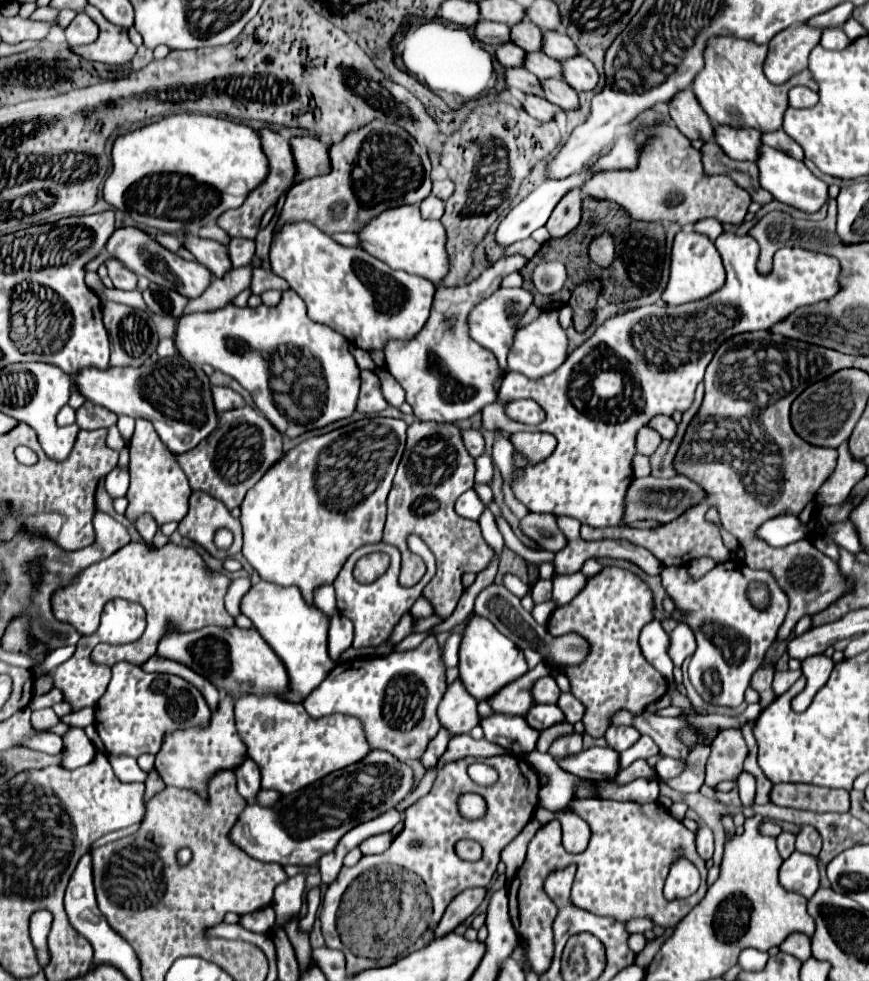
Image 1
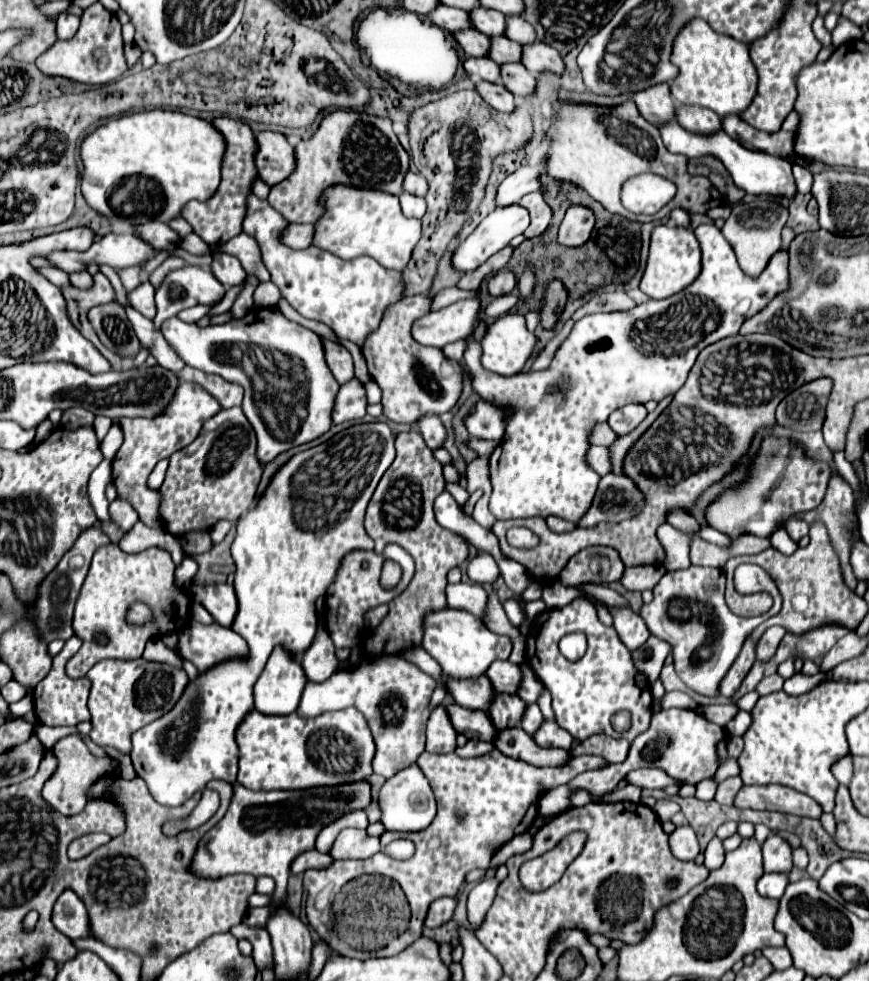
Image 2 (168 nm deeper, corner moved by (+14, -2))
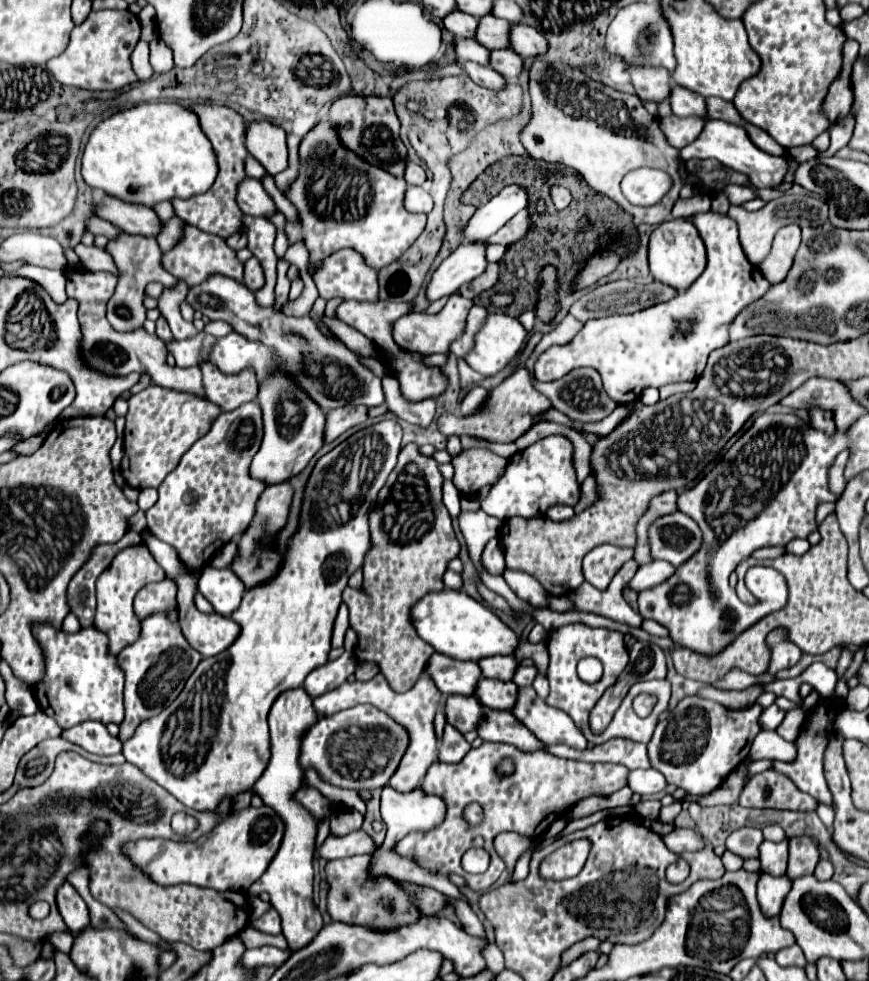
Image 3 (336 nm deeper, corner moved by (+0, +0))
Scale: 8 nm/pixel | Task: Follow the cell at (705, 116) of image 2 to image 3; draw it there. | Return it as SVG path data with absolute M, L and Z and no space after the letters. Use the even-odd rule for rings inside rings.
M672 87L672 95L668 97L670 105L672 105L672 113L678 117L688 117L688 115L696 115L696 117L706 117L706 103L700 95L692 93L692 91L684 91L684 87Z

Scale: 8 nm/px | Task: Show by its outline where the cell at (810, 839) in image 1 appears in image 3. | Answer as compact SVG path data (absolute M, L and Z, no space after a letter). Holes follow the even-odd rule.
M822 859L822 861L818 863L816 871L814 871L814 877L820 879L820 881L828 881L828 879L832 879L832 875L834 875L834 867L832 867L832 863L830 863L828 859Z

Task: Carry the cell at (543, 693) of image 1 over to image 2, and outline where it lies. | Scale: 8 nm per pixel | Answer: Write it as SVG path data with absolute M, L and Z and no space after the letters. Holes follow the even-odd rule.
M494 661L486 671L486 677L492 681L498 693L518 693L522 683L522 671L510 661Z

